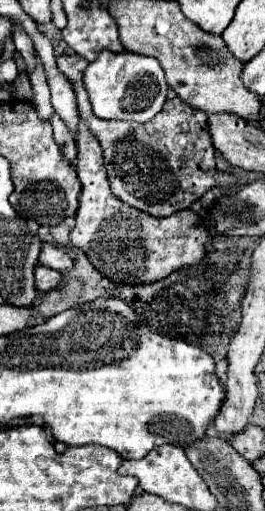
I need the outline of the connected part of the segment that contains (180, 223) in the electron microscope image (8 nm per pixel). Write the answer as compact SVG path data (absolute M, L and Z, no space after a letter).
M80 124L78 128L76 144L76 168L82 182L82 194L76 214L76 226L70 232L70 242L88 256L92 266L102 276L116 284L128 286L154 284L156 280L162 280L188 264L196 264L206 256L206 244L212 242L212 234L208 232L208 228L204 228L204 224L196 224L196 220L200 218L198 212L188 208L166 218L156 218L120 202L110 192L102 148L84 124Z

